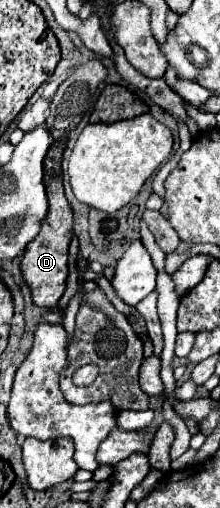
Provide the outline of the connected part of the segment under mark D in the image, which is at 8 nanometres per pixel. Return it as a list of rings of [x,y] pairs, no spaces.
[[[57,141],[45,155],[45,187],[49,199],[49,211],[41,223],[39,235],[27,245],[25,255],[21,259],[21,275],[27,287],[31,289],[33,303],[37,307],[53,309],[65,291],[65,281],[69,273],[69,243],[73,239],[73,211],[63,193],[63,175],[61,175],[61,155],[65,149],[65,141]]]

